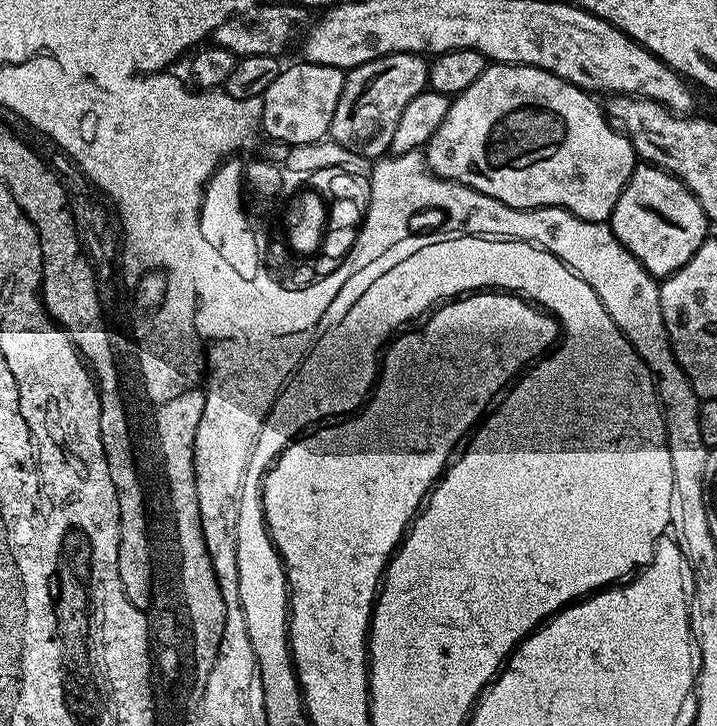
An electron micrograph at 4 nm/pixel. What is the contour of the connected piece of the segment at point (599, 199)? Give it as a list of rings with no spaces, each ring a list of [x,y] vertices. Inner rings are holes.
[[[489,63],[478,80],[470,82],[470,86],[466,86],[466,90],[459,92],[451,101],[449,113],[446,114],[446,118],[442,120],[442,124],[434,131],[433,136],[430,137],[423,149],[424,163],[433,177],[452,180],[455,184],[473,188],[511,208],[564,208],[567,212],[573,212],[575,216],[583,220],[607,221],[612,215],[622,190],[628,185],[628,180],[637,166],[638,157],[627,136],[612,127],[605,109],[601,105],[599,108],[596,105],[596,100],[595,95],[589,94],[576,84],[566,82],[562,77],[555,76],[552,72],[541,68],[525,64]]]

